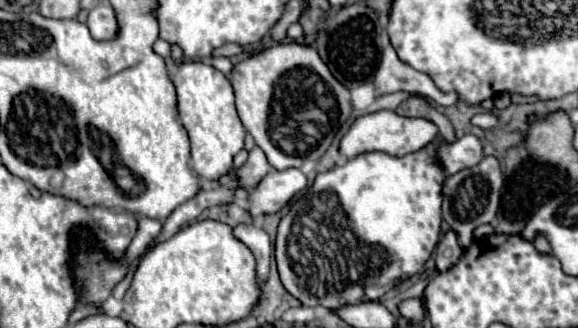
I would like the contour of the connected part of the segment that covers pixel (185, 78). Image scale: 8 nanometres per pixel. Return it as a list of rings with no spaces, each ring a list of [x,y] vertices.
[[[183,63],[173,77],[179,117],[191,139],[191,167],[199,177],[219,179],[231,169],[233,157],[243,149],[245,129],[239,121],[229,79],[207,63]]]

